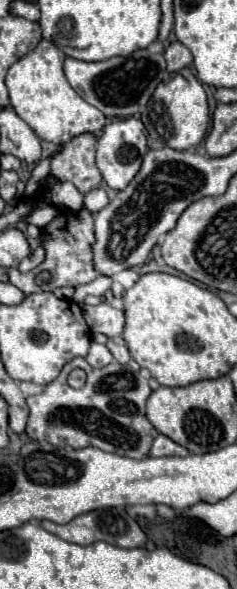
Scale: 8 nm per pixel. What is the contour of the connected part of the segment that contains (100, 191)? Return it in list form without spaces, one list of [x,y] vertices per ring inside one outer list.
[[[97,187],[97,189],[91,189],[89,193],[85,193],[85,203],[83,203],[83,207],[89,209],[89,213],[95,215],[95,213],[99,213],[107,203],[109,203],[109,197],[107,197],[105,189],[103,189],[103,187]]]

